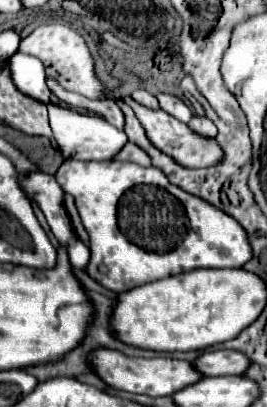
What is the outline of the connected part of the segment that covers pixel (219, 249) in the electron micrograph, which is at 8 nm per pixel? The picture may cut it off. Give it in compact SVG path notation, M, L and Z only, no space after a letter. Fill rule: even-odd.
M65 159L55 179L65 193L73 195L91 237L91 261L85 271L109 291L129 291L149 281L203 267L243 267L251 257L245 229L233 217L177 189L155 167ZM127 233L143 233L143 245L131 241Z

